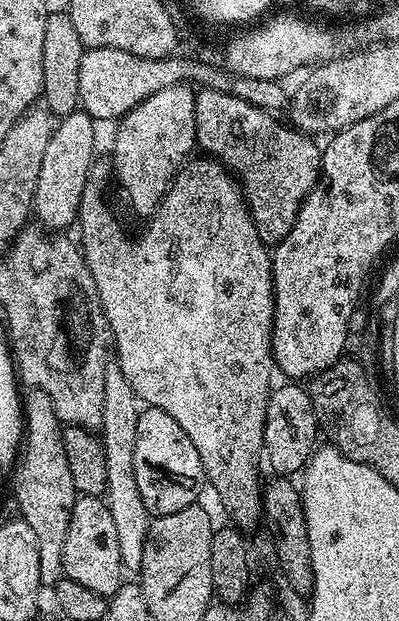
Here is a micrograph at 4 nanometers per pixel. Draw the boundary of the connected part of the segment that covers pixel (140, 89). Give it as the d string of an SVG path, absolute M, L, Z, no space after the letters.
M91 47L86 48L79 63L79 105L96 122L111 120L114 122L124 118L131 108L159 90L170 88L173 84L183 83L183 77L205 79L205 83L211 83L215 87L221 83L223 89L236 91L240 99L246 98L247 90L250 88L246 81L239 81L235 87L231 73L219 76L219 73L213 71L211 67L203 67L199 63L191 63L187 60L157 60L139 57L138 54L129 53L123 49Z

